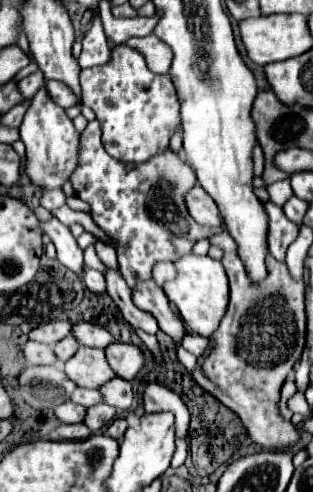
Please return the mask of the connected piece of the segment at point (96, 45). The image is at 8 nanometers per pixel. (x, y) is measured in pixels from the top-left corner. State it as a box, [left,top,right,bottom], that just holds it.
[79,16,111,68]

